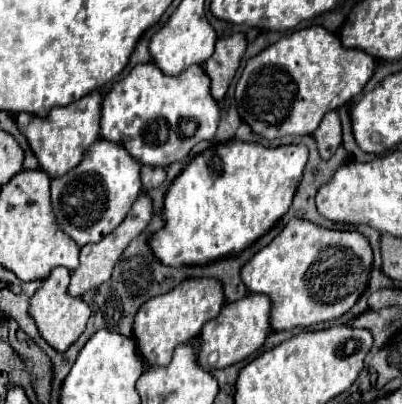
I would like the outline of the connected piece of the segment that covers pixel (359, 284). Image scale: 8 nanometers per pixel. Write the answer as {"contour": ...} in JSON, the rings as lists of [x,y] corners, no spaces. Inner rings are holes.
{"contour":[[[292,218],[266,248],[262,248],[242,268],[240,276],[248,292],[268,294],[272,298],[272,314],[270,314],[272,328],[292,330],[296,326],[312,326],[346,314],[362,296],[362,292],[368,288],[370,272],[372,272],[372,250],[364,234],[356,230],[328,230],[314,222]]]}

